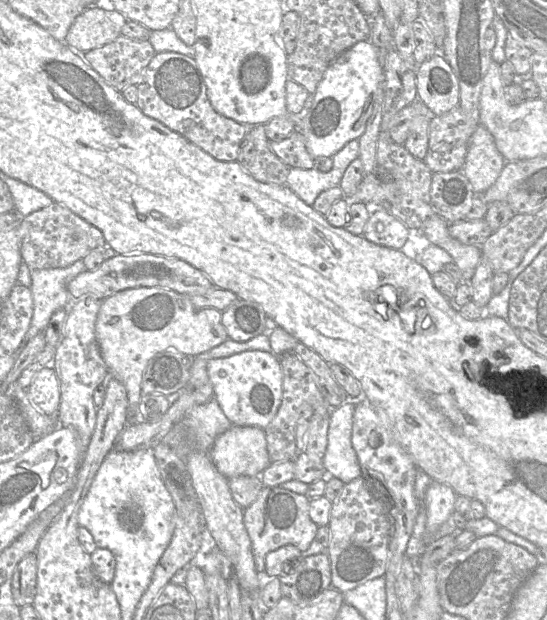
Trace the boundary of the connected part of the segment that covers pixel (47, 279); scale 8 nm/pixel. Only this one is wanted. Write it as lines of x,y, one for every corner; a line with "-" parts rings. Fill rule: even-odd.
78,260
64,268
30,271
33,315
25,341
44,332
55,311
62,308
69,310
72,298
67,290
67,285
85,270
83,261

